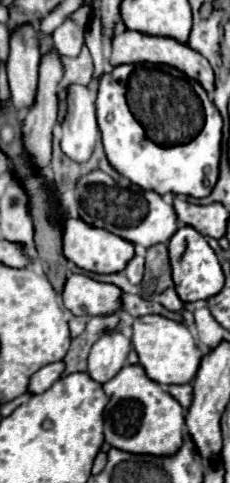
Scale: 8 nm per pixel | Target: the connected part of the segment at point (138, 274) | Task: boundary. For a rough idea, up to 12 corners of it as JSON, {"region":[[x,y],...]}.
{"region":[[134,256],[126,266],[126,276],[132,284],[142,282],[144,258]]}

